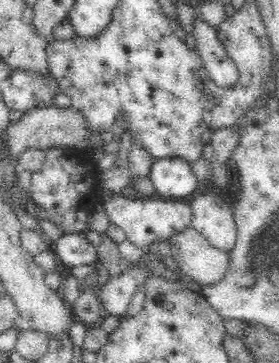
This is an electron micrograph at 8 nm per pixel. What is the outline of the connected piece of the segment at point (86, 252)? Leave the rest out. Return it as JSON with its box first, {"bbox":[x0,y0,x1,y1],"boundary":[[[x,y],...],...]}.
{"bbox":[56,232,98,271],"boundary":[[[84,232],[64,233],[56,244],[56,255],[64,271],[78,265],[91,266],[98,259],[95,246],[87,240]]]}

